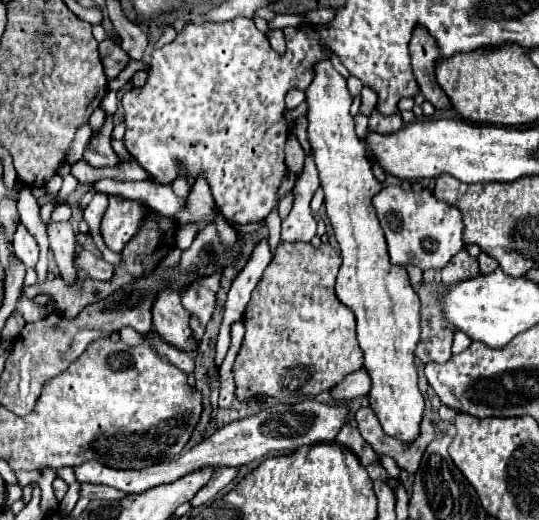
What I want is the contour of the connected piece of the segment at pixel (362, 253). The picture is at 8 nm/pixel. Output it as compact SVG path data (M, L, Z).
M329 60L317 62L313 72L315 72L313 82L305 90L307 120L309 120L307 134L309 134L313 158L319 170L321 188L325 192L327 216L333 226L335 238L341 248L341 258L343 258L337 284L335 284L335 292L337 292L337 298L345 306L349 306L357 316L357 340L359 340L361 350L365 352L365 368L369 370L369 376L373 380L373 386L369 390L371 408L377 412L379 422L389 436L405 440L405 442L413 442L419 434L419 422L423 418L423 408L425 408L423 394L417 388L417 370L413 364L413 358L415 358L413 352L419 342L419 296L409 282L405 266L391 264L389 260L383 230L379 226L379 220L375 216L375 208L371 202L373 196L381 190L381 184L373 176L367 148L355 134L353 116L349 112L353 96L347 90L347 80L331 66Z

